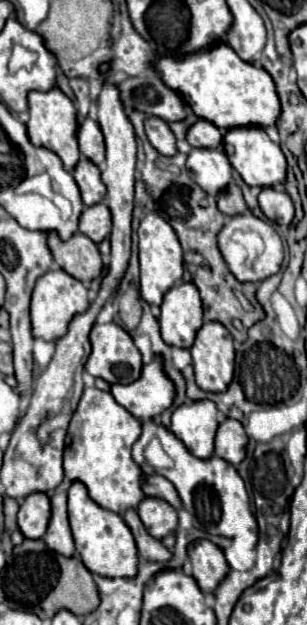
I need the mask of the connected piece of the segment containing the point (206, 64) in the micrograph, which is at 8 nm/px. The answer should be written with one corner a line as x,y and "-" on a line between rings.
217,44
211,50
203,50
183,60
161,58
157,70
163,72
163,80
173,88
187,106
203,120
213,122
223,130
233,126
275,126
281,116
281,102
275,90
275,82
265,68
241,60
227,44

